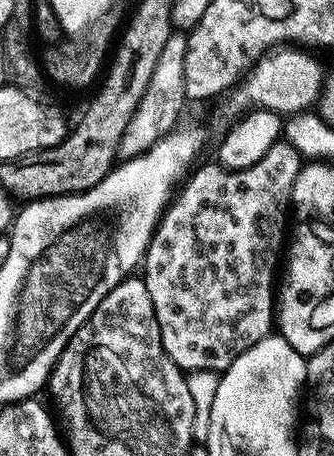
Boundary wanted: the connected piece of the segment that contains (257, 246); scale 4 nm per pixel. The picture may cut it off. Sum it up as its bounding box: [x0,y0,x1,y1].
[143,142,302,374]

